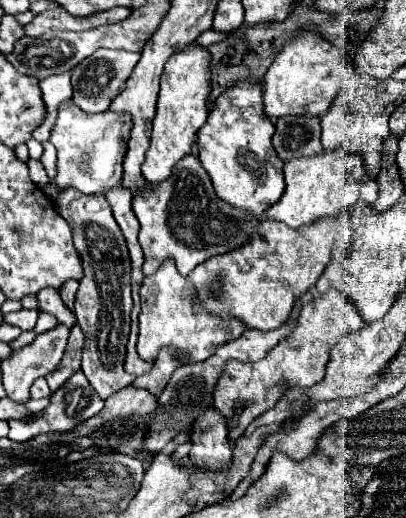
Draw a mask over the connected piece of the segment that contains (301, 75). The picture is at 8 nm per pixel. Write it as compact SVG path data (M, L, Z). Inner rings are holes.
M300 33L292 41L284 45L284 49L276 55L272 65L268 67L264 75L264 109L268 117L282 117L282 115L324 115L334 101L336 93L340 91L343 84L350 81L353 75L352 67L347 67L351 59L346 59L343 49L332 45L330 41L322 39L314 33Z

